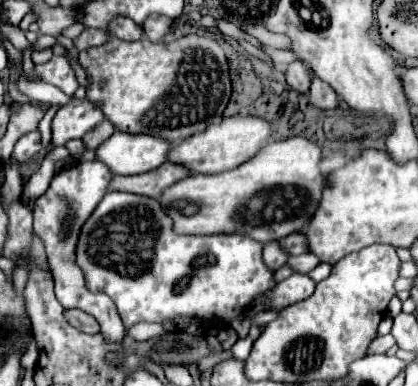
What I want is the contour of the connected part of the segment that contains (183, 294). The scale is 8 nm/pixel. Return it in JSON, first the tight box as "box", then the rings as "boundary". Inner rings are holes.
{"box":[77,192,275,328],"boundary":[[[107,192],[81,228],[77,240],[77,266],[81,266],[85,274],[85,284],[89,290],[103,292],[115,302],[127,328],[135,322],[161,322],[179,314],[227,326],[241,316],[259,294],[275,286],[273,272],[261,260],[263,246],[257,240],[239,234],[181,236],[171,230],[171,224],[159,200],[129,192]]]}

